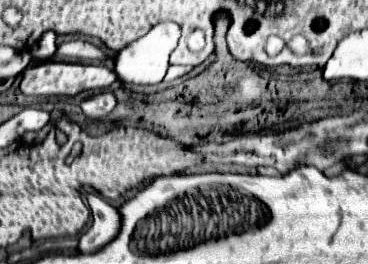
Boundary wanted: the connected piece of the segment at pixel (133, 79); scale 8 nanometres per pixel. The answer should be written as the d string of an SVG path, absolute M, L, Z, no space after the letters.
M160 22L146 36L124 46L114 58L114 72L116 72L118 80L130 82L130 84L158 84L158 82L162 82L162 78L170 66L168 64L170 52L176 48L178 38L180 38L180 26L178 24Z

